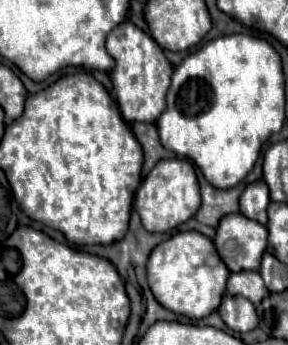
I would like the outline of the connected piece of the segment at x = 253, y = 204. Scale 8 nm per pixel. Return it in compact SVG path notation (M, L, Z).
M264 181L250 183L244 189L244 193L240 195L240 213L248 219L254 219L254 221L266 225L268 223L268 217L266 217L268 203L270 203L268 185L264 185Z

